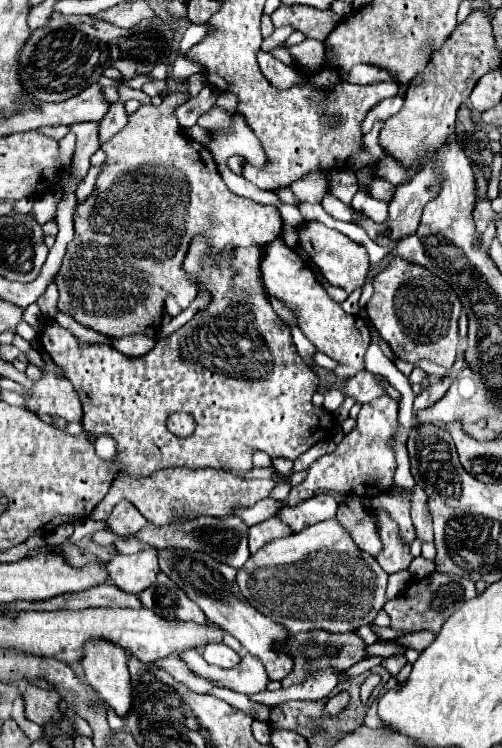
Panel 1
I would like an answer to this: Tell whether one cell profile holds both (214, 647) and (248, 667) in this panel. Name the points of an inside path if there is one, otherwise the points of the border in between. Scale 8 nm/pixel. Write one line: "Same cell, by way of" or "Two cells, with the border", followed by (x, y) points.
Two cells, with the border (201, 650), (203, 658), (209, 664), (212, 664), (213, 666), (222, 669), (231, 669), (235, 666), (238, 666), (242, 658)

